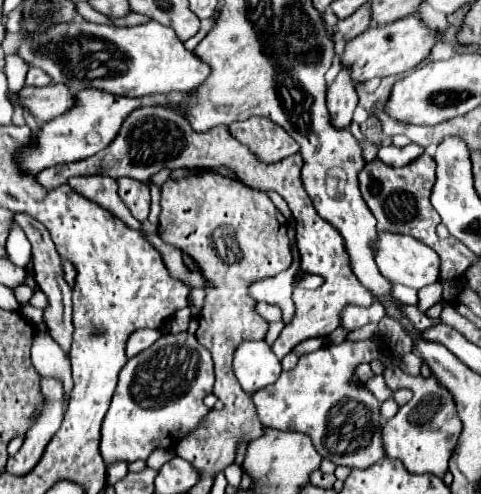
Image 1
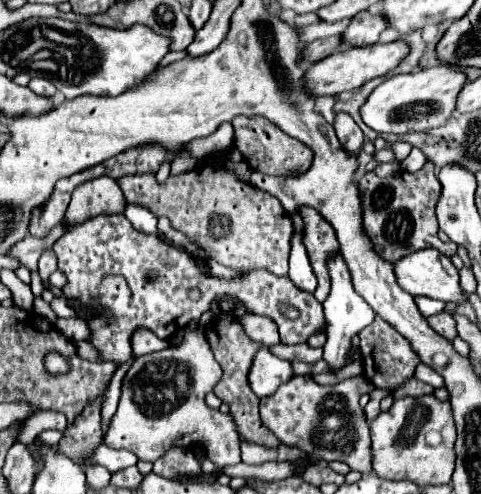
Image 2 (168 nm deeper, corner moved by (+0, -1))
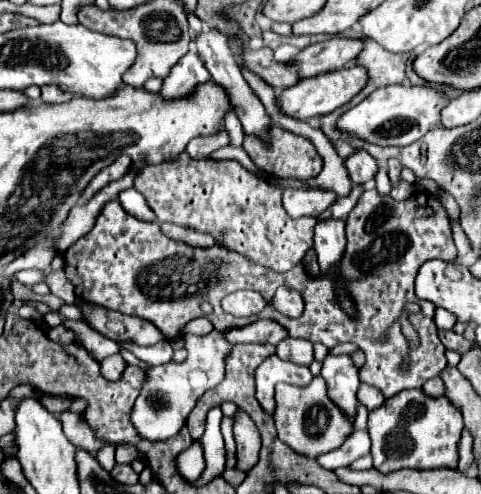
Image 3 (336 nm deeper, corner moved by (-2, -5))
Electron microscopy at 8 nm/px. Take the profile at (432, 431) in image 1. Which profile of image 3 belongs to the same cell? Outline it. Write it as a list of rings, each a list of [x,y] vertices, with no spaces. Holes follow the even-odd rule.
[[[420,389],[400,391],[396,397],[386,399],[378,409],[368,415],[368,431],[372,439],[372,459],[380,473],[400,469],[458,469],[458,443],[464,429],[462,413],[444,397],[426,397]]]

